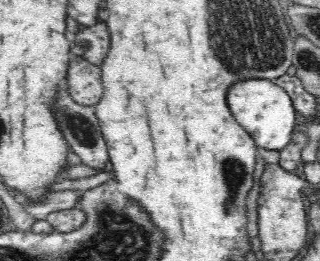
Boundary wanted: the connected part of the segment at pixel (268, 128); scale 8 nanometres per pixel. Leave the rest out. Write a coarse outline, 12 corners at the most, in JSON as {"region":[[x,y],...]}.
{"region":[[271,79],[235,82],[226,103],[260,151],[280,151],[296,114]]}

